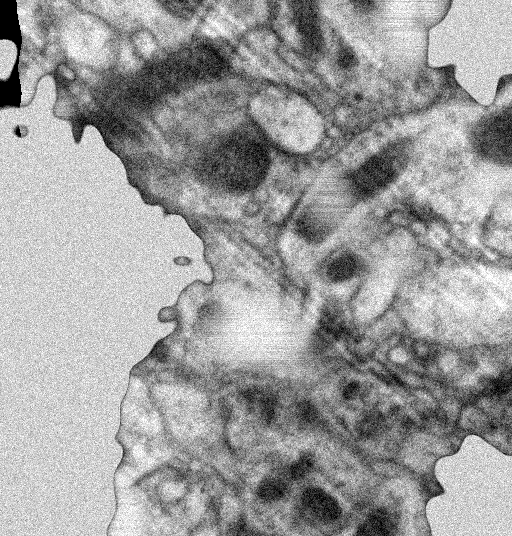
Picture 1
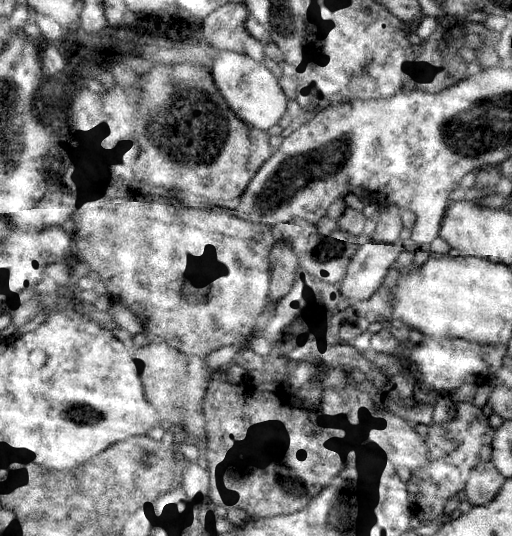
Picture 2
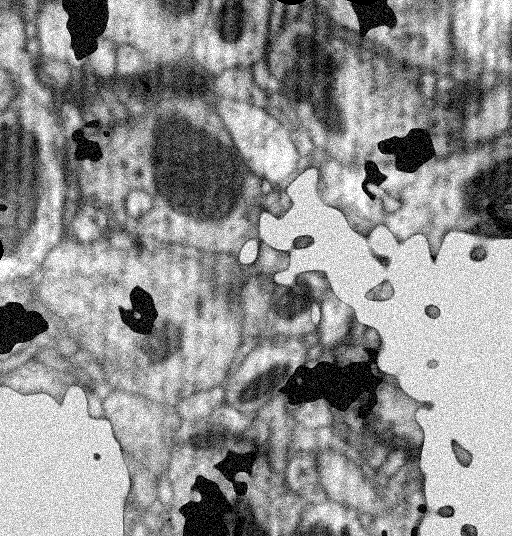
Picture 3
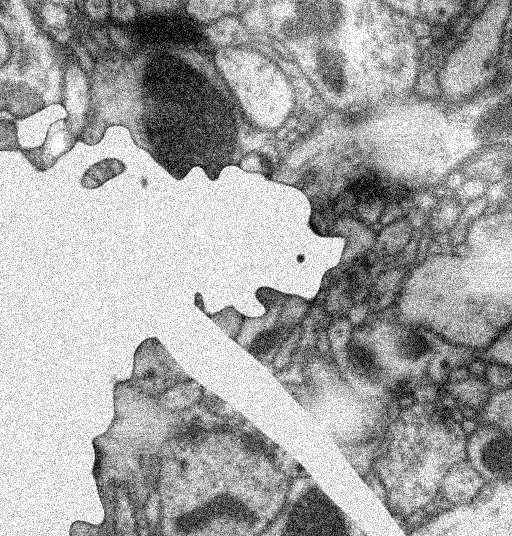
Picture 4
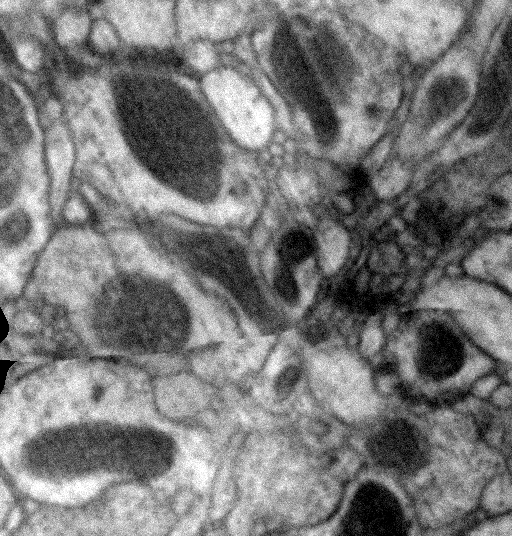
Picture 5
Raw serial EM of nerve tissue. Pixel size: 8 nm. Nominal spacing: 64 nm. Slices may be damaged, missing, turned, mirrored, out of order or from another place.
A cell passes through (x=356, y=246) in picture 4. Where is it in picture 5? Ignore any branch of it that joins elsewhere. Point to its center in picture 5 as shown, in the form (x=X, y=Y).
(x=333, y=239)

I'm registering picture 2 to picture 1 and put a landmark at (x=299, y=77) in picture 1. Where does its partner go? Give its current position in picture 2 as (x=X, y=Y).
(x=266, y=52)

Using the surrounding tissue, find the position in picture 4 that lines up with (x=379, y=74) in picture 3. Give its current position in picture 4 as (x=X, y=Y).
(x=373, y=12)

